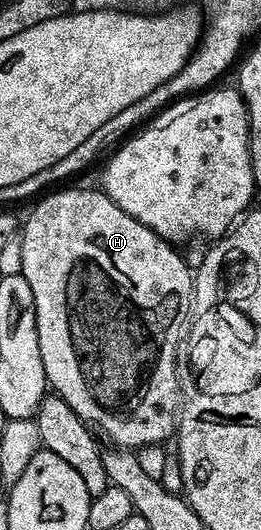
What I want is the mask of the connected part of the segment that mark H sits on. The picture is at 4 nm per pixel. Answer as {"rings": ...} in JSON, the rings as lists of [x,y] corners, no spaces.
{"rings":[[[66,188],[63,192],[51,191],[49,194],[43,195],[38,205],[30,212],[30,217],[24,220],[20,228],[20,245],[22,244],[22,268],[20,275],[26,279],[28,286],[32,286],[32,298],[36,302],[36,330],[40,338],[40,358],[44,362],[44,374],[46,375],[46,383],[57,395],[61,396],[64,402],[68,402],[68,406],[72,406],[72,410],[78,417],[93,426],[99,433],[103,432],[111,441],[113,447],[120,449],[137,450],[148,446],[149,444],[162,444],[166,439],[173,437],[176,432],[176,425],[180,415],[180,397],[178,384],[178,349],[183,342],[184,329],[187,327],[188,321],[191,319],[191,301],[194,299],[194,278],[192,275],[191,265],[187,263],[187,257],[175,245],[169,244],[166,240],[161,240],[155,232],[148,230],[148,226],[144,226],[140,222],[136,222],[136,218],[132,218],[132,214],[124,214],[124,210],[120,210],[120,206],[116,206],[116,202],[112,202],[112,198],[108,198],[105,192],[90,188]]]}

